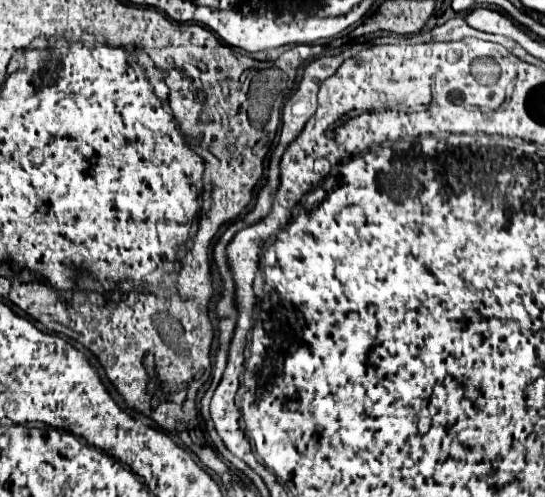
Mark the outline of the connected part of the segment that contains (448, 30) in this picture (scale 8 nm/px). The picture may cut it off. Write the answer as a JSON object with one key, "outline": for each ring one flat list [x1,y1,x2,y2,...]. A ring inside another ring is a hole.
{"outline":[[462,17,450,19,440,27,432,29,432,39,434,41,460,41,464,37,476,37,476,39,484,39,484,41,492,41,492,43,500,43,506,49,512,49,512,41,508,37,500,37,500,35,488,35,482,31,476,31,472,27,466,25,466,21]]}

